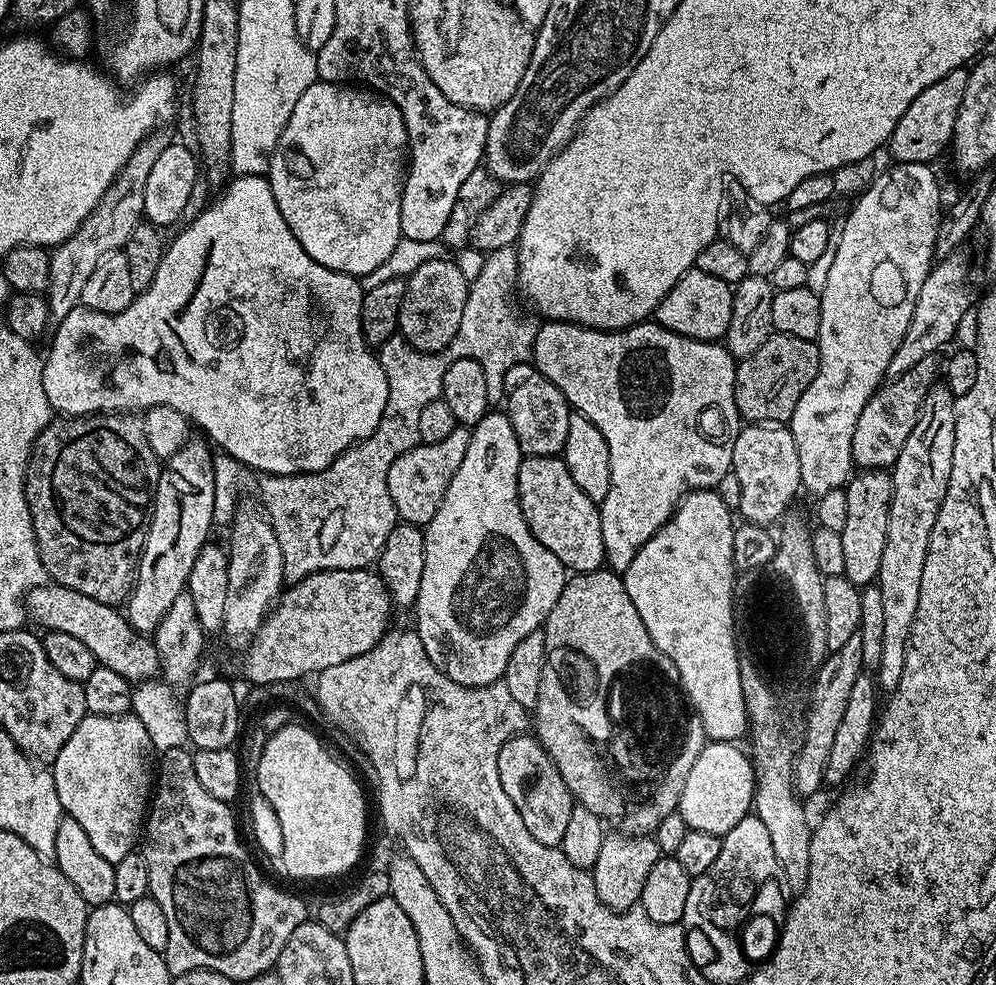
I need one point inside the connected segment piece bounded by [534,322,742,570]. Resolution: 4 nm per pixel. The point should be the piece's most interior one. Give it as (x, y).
(666, 404)

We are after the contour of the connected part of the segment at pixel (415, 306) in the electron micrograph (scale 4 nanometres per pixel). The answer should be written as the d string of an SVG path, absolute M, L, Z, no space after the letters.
M427 260L407 277L404 301L396 319L399 335L420 354L435 354L453 347L452 339L460 332L464 308L469 307L470 280L452 260Z

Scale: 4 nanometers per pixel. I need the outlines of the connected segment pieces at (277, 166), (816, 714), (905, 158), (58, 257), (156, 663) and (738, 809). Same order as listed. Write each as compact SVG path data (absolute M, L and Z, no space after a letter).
M317 82L308 87L306 94L302 94L302 98L298 98L298 102L294 106L294 114L290 114L288 125L282 130L280 143L276 145L276 150L272 153L268 162L266 179L273 192L277 194L283 194L283 192L308 192L309 198L312 199L308 204L308 208L312 212L317 212L320 215L320 220L315 220L312 216L296 216L300 212L298 197L283 195L279 197L280 212L288 217L288 225L292 227L293 234L300 240L306 254L310 254L310 258L314 258L314 262L318 262L330 270L345 272L347 276L365 278L364 276L370 275L375 268L377 270L383 269L385 262L388 261L390 254L394 250L394 246L402 238L400 234L400 193L402 191L402 177L406 172L408 134L404 128L403 114L400 113L398 105L392 99L381 98L371 91L368 91L369 93L359 92L356 88L359 87L327 82Z
M857 634L849 638L841 648L828 652L811 677L812 694L807 697L806 734L800 744L800 752L796 756L796 765L792 767L792 781L796 787L796 795L809 798L819 788L825 787L824 771L826 758L830 758L830 745L842 723L842 714L846 711L846 701L850 698L850 690L860 675L864 663L862 662L862 638Z
M968 68L950 70L946 78L938 78L931 86L926 86L910 107L906 114L898 118L894 126L894 134L888 139L887 151L892 151L892 160L897 164L926 164L931 165L935 156L945 155L946 149L952 143L954 122L958 118L958 106L962 106L962 93L966 91Z
M157 130L145 138L138 150L134 150L130 162L126 162L126 166L114 178L98 206L88 215L86 222L82 222L80 229L70 234L66 242L56 244L51 249L46 308L53 321L63 322L72 313L73 308L82 301L82 289L90 279L90 274L94 274L94 266L98 266L98 262L113 252L121 251L130 234L134 234L136 227L145 219L146 181L150 179L150 170L154 170L154 162L158 162L158 154L162 154L170 142L164 134Z
M45 582L37 586L33 592L29 592L26 597L26 608L42 629L49 632L61 631L70 634L73 638L78 638L89 647L90 652L96 659L99 666L109 668L118 675L121 675L126 681L135 682L135 680L144 680L148 682L153 679L152 676L161 671L160 658L156 655L155 643L145 633L136 632L130 626L127 615L119 607L111 604L103 604L94 598L86 598L86 594L82 594L73 588L67 588L55 582Z
M713 740L706 744L702 754L695 759L687 775L686 786L682 789L678 809L688 829L702 830L722 838L753 811L756 773L752 771L749 753L745 749L743 752L740 746L731 740Z

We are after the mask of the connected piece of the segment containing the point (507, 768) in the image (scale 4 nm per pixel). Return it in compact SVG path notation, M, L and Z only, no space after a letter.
M517 734L505 741L498 750L498 775L502 790L510 802L514 802L514 810L522 814L526 830L530 830L542 846L559 848L562 834L566 834L566 825L570 822L574 801L566 782L562 782L562 774L558 774L558 768L535 735Z

